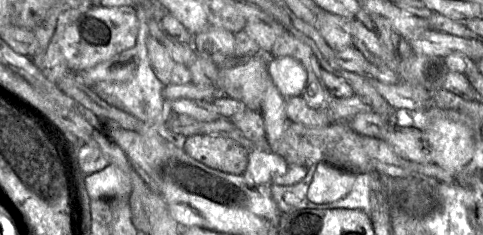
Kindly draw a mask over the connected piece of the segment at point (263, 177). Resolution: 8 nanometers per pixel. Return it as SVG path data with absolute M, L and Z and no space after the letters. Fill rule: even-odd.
M268 149L249 150L245 174L255 184L269 185L272 178L285 175L288 169L286 161Z

